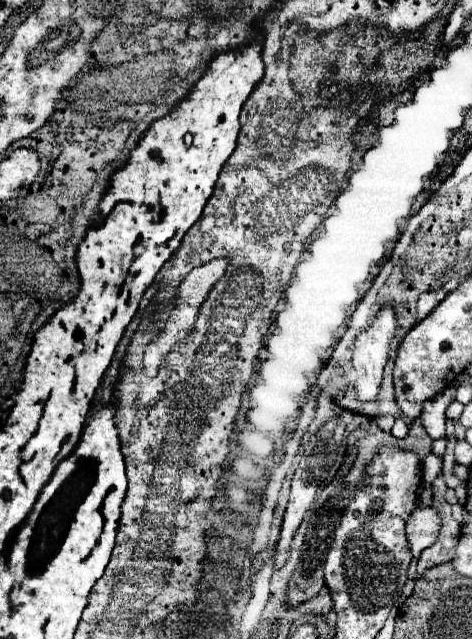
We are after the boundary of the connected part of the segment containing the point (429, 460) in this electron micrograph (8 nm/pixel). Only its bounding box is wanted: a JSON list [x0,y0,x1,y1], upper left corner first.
[423,454,443,482]

